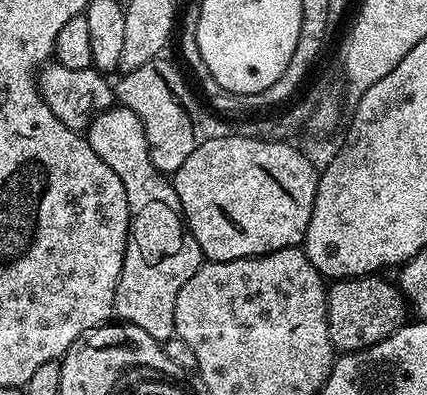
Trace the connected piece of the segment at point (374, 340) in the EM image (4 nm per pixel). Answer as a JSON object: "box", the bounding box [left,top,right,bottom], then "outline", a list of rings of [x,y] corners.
{"box":[326,274,408,352],"outline":[[[377,274],[361,275],[359,279],[340,279],[329,284],[326,293],[328,333],[335,352],[363,351],[384,341],[407,322],[408,304],[393,282],[378,279]]]}

